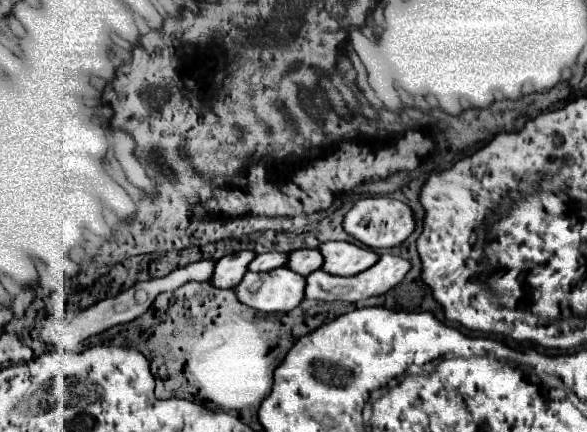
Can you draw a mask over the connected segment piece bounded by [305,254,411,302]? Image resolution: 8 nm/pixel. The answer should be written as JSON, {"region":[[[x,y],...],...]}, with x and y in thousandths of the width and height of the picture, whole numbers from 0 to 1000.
{"region":[[[649,588],[646,606],[635,611],[632,620],[605,634],[605,639],[567,639],[567,634],[554,634],[550,625],[537,625],[533,634],[526,634],[520,644],[523,662],[520,662],[520,690],[530,694],[584,694],[584,699],[612,699],[632,685],[646,685],[656,681],[659,671],[666,671],[670,662],[676,662],[690,634],[697,630],[700,611],[680,593],[670,588]]]}

